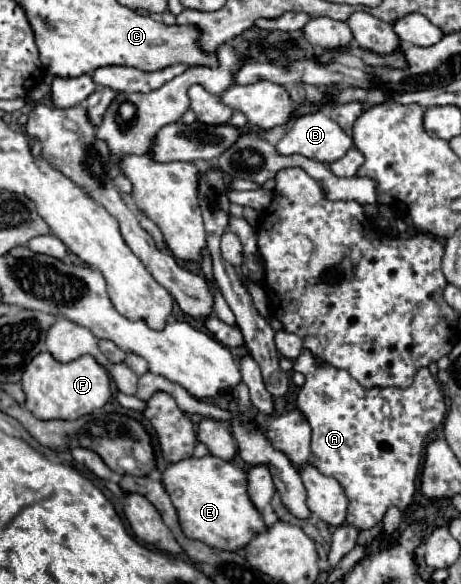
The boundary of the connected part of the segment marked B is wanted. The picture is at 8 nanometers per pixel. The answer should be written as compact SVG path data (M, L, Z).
M323 110L305 114L293 120L289 132L275 146L279 154L301 154L325 164L333 164L345 156L353 146L351 136L347 136L337 122L333 122Z

